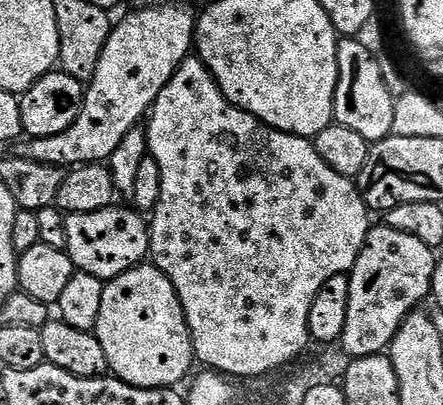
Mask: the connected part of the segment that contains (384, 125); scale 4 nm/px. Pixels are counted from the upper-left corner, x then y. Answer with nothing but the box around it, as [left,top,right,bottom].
[333,37,397,145]

